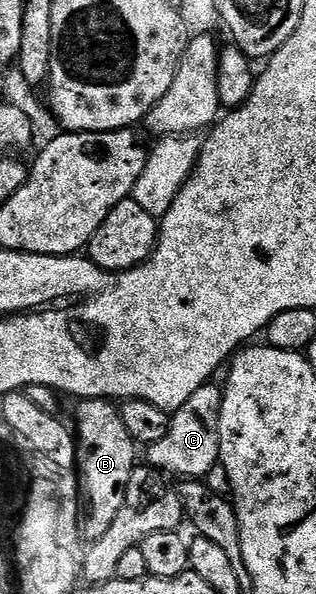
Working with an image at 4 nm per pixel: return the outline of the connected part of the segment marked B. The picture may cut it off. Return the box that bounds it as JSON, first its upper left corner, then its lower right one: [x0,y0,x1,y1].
[74,398,136,542]

